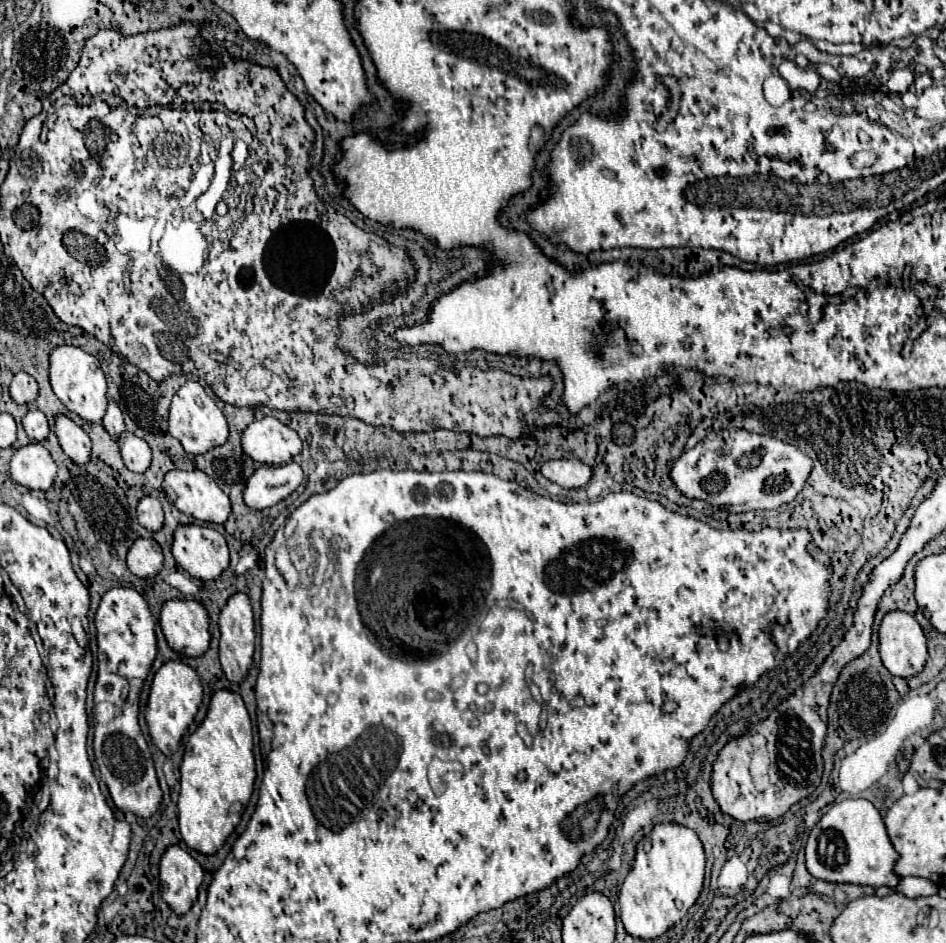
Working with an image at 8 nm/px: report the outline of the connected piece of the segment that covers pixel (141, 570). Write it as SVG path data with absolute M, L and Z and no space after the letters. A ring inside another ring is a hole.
M137 538L127 552L127 566L139 578L151 578L163 566L163 552L157 542L149 538Z

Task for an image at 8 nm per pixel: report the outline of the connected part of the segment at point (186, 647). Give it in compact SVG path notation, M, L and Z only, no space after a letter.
M169 600L161 606L161 628L167 644L187 656L201 656L209 648L209 616L197 600Z

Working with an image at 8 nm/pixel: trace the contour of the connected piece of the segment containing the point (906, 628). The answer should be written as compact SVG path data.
M903 610L887 612L879 626L879 652L891 674L915 676L927 660L925 634L917 620Z

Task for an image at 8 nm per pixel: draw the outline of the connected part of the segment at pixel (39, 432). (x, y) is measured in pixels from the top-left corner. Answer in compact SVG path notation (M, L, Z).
M37 408L29 410L23 416L21 422L23 422L23 430L27 432L27 436L31 440L41 442L43 438L47 438L47 434L49 434L49 422L47 422L47 416L41 410L37 410Z

